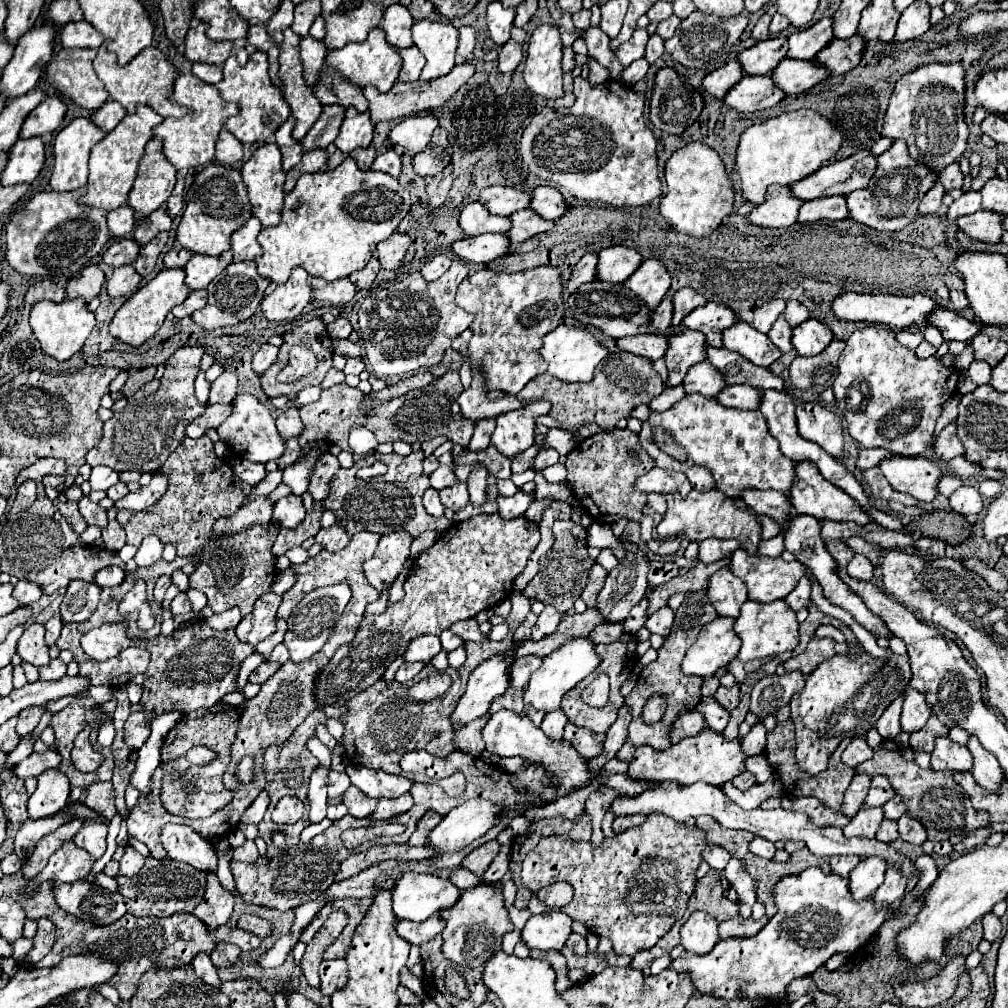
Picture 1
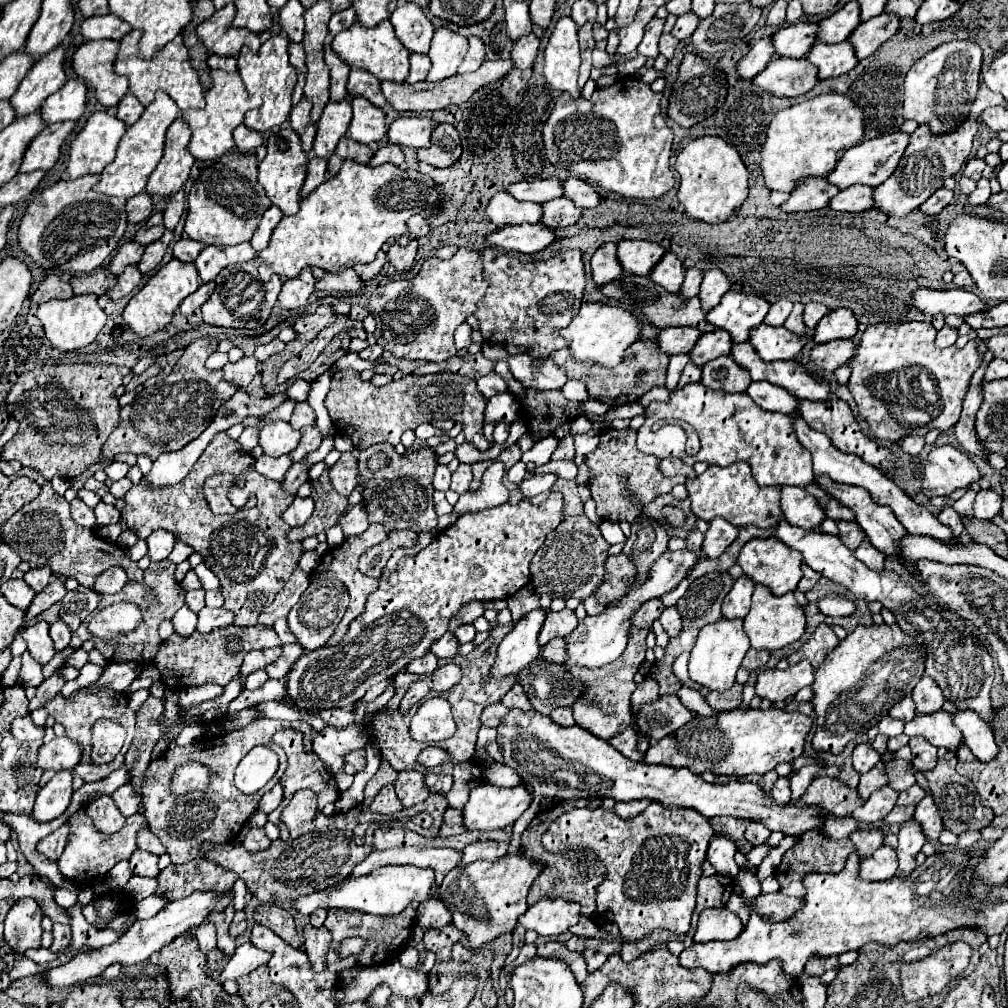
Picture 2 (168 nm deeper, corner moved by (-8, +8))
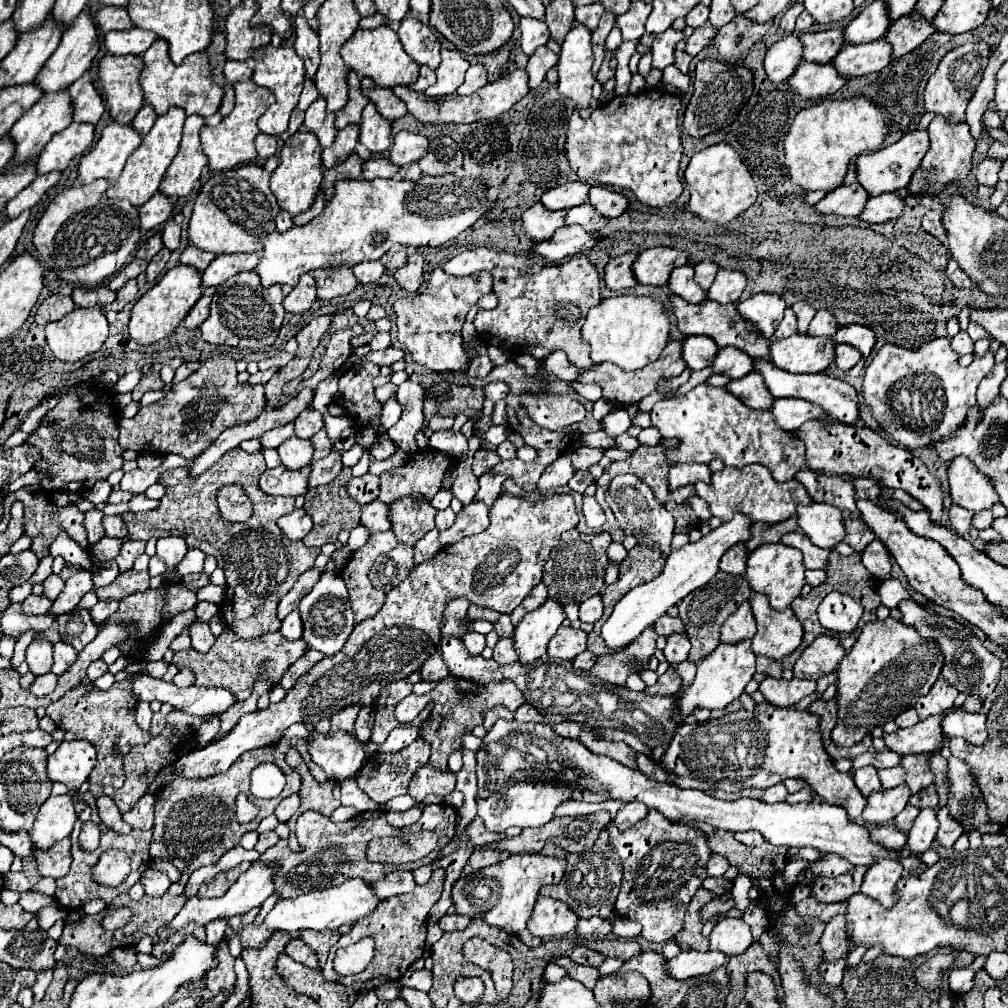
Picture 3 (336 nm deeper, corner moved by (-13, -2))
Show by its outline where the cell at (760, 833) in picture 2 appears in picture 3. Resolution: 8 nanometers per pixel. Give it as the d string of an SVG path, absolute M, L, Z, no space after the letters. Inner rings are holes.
M736 832L734 838L740 840L742 844L748 844L748 846L760 846L766 840L760 832Z

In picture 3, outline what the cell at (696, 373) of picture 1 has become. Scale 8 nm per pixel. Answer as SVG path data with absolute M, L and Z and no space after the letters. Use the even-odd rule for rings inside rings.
M750 372L738 380L730 380L724 388L736 398L740 398L746 406L756 410L770 410L770 402L774 402L774 398L770 398L770 392L766 390L762 382L762 376L758 376L758 372Z

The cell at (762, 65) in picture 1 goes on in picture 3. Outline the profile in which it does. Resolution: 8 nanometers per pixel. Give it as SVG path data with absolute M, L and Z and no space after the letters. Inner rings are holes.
M838 28L838 30L824 30L824 32L816 32L816 34L802 34L800 42L802 42L802 50L804 50L802 58L806 62L826 64L844 46L844 42L842 42L842 28Z

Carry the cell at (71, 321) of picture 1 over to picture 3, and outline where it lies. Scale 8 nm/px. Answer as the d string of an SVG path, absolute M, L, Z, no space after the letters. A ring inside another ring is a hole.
M100 306L76 308L58 322L46 324L46 340L62 362L76 362L100 350L108 338L108 322Z

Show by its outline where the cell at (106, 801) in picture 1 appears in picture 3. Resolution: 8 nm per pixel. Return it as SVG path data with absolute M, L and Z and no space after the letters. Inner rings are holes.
M144 794L132 810L124 814L124 820L138 830L150 830L152 828L152 818L154 818L154 794Z

